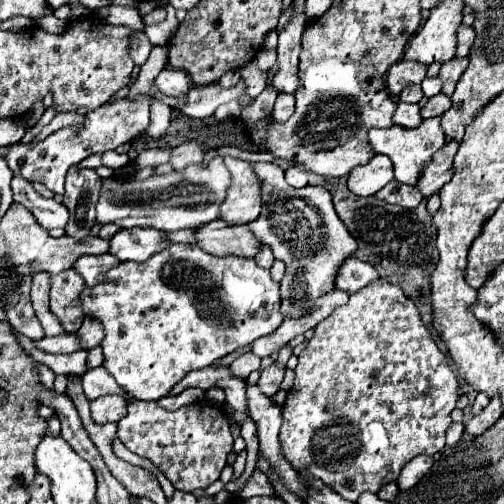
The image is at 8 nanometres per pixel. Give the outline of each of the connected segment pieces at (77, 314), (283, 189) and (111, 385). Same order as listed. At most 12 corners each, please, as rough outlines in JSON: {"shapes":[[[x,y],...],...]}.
{"shapes":[[[75,270],[51,276],[51,312],[69,334],[85,318],[85,282]],[[255,164],[263,210],[249,228],[285,262],[281,312],[335,288],[357,244],[327,188],[293,188]],[[103,366],[83,374],[87,400],[105,394],[123,394]]]}

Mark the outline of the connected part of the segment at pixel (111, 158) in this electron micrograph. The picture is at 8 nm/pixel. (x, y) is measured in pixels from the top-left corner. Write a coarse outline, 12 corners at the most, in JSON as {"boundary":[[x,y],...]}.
{"boundary":[[101,154],[101,164],[111,170],[123,168],[129,162],[127,154]]}

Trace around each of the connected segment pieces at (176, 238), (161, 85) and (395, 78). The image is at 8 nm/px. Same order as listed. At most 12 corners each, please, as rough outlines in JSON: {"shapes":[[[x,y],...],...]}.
{"shapes":[[[195,230],[169,234],[171,242],[195,244]],[[165,68],[155,78],[165,96],[187,96],[193,88],[183,70]],[[399,60],[387,72],[393,96],[405,86],[421,84],[427,64]]]}

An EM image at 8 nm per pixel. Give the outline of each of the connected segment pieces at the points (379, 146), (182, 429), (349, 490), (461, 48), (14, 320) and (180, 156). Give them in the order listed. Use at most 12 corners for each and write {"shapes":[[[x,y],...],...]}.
{"shapes":[[[439,118],[411,130],[373,128],[369,144],[391,158],[395,180],[415,186],[443,148]],[[129,402],[119,440],[177,490],[211,486],[233,436],[195,402]],[[379,278],[315,326],[279,432],[345,500],[445,446],[459,376]],[[475,30],[457,32],[457,58],[465,58],[475,42]],[[21,298],[7,312],[15,332],[29,340],[45,338],[31,298]],[[183,142],[173,150],[175,170],[191,162],[203,162],[199,142]]]}

